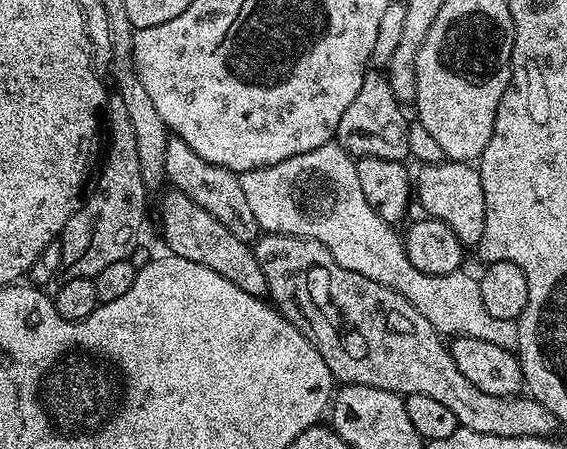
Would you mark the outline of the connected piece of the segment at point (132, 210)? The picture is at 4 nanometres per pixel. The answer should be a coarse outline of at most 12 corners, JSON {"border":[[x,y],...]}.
{"border":[[125,104],[107,159],[61,235],[64,279],[130,259],[149,188]]}

